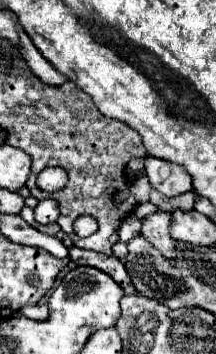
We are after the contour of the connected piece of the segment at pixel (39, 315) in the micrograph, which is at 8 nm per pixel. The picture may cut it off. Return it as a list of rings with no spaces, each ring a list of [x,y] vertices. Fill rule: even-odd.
[[[39,302],[37,307],[25,306],[19,310],[24,316],[34,320],[45,320],[49,316],[49,308],[45,302]]]

